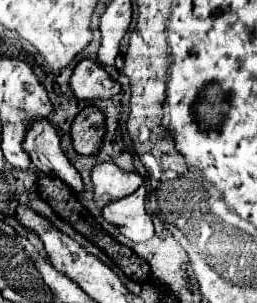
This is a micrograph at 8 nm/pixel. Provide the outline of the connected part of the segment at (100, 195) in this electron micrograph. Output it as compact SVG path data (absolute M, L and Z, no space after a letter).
M100 163L92 169L94 183L94 199L98 207L104 207L128 193L134 193L140 185L144 185L144 177L134 171L124 171L116 163Z

